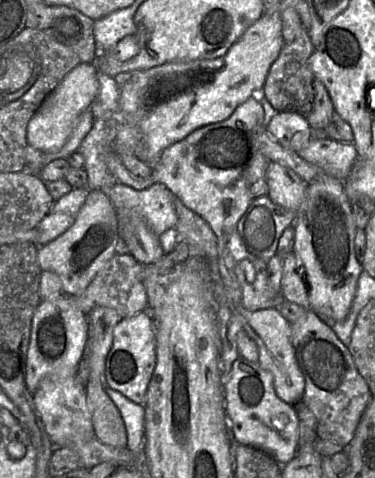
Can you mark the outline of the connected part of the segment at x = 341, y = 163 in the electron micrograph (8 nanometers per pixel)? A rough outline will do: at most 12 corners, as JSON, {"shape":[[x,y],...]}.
{"shape":[[312,139],[298,152],[344,181],[358,159],[353,144]]}

